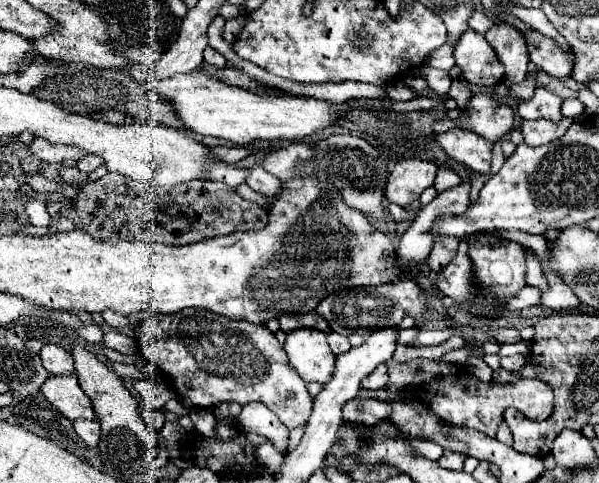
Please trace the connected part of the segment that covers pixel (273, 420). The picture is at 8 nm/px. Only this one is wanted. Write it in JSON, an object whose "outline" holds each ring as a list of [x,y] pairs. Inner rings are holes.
{"outline":[[[247,403],[241,411],[241,415],[237,417],[239,425],[245,431],[251,433],[263,433],[277,451],[285,453],[287,451],[287,439],[289,439],[289,431],[287,427],[275,417],[273,411],[269,411],[263,403]]]}

